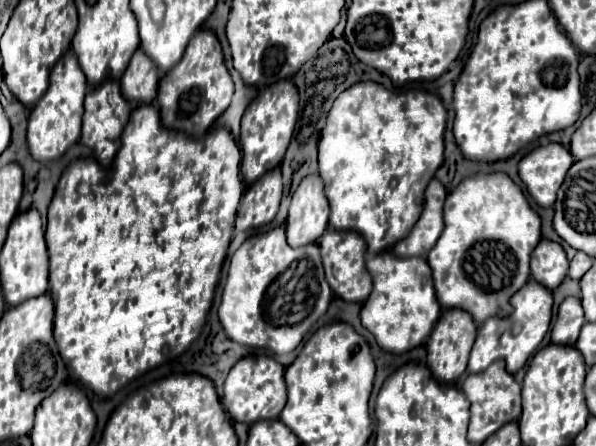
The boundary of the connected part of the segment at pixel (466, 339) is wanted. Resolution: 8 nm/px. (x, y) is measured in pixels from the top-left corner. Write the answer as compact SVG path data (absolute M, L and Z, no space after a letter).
M445 309L441 313L441 317L439 317L429 341L427 341L427 367L431 369L431 375L437 381L447 381L447 383L459 381L459 377L467 369L469 353L471 353L471 347L475 343L475 333L477 333L477 325L467 311Z

